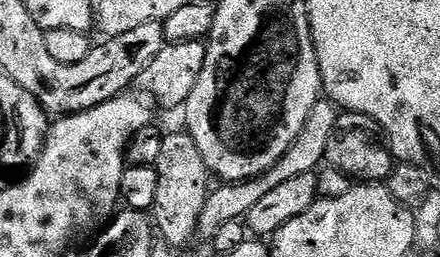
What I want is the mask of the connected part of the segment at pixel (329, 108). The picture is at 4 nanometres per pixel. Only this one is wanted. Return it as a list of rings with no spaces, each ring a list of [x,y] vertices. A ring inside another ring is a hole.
[[[325,97],[319,99],[316,105],[312,105],[312,113],[308,113],[308,121],[304,121],[304,129],[300,129],[300,137],[296,137],[288,153],[284,153],[284,157],[280,157],[280,161],[276,161],[272,169],[268,169],[264,174],[257,175],[255,179],[250,179],[246,183],[223,182],[218,185],[222,187],[216,188],[215,191],[213,188],[204,201],[204,213],[200,213],[197,238],[206,239],[206,241],[214,240],[222,226],[228,225],[228,221],[245,220],[252,208],[262,198],[268,197],[272,189],[284,185],[284,181],[289,181],[291,177],[300,177],[300,173],[317,172],[323,166],[328,149],[328,137],[332,137],[332,129],[336,125],[339,114],[339,108],[335,107],[329,99]]]

